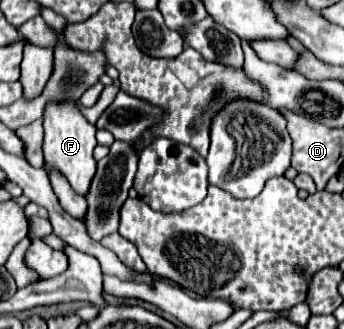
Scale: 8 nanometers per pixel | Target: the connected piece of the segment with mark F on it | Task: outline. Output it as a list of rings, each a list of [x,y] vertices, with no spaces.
[[[65,101],[65,103],[47,103],[43,113],[43,127],[45,127],[45,143],[43,143],[45,169],[47,171],[57,169],[61,175],[65,175],[65,179],[79,195],[85,195],[89,191],[89,183],[97,169],[95,167],[97,161],[93,159],[93,149],[97,145],[95,125],[91,125],[83,117],[75,101]]]

